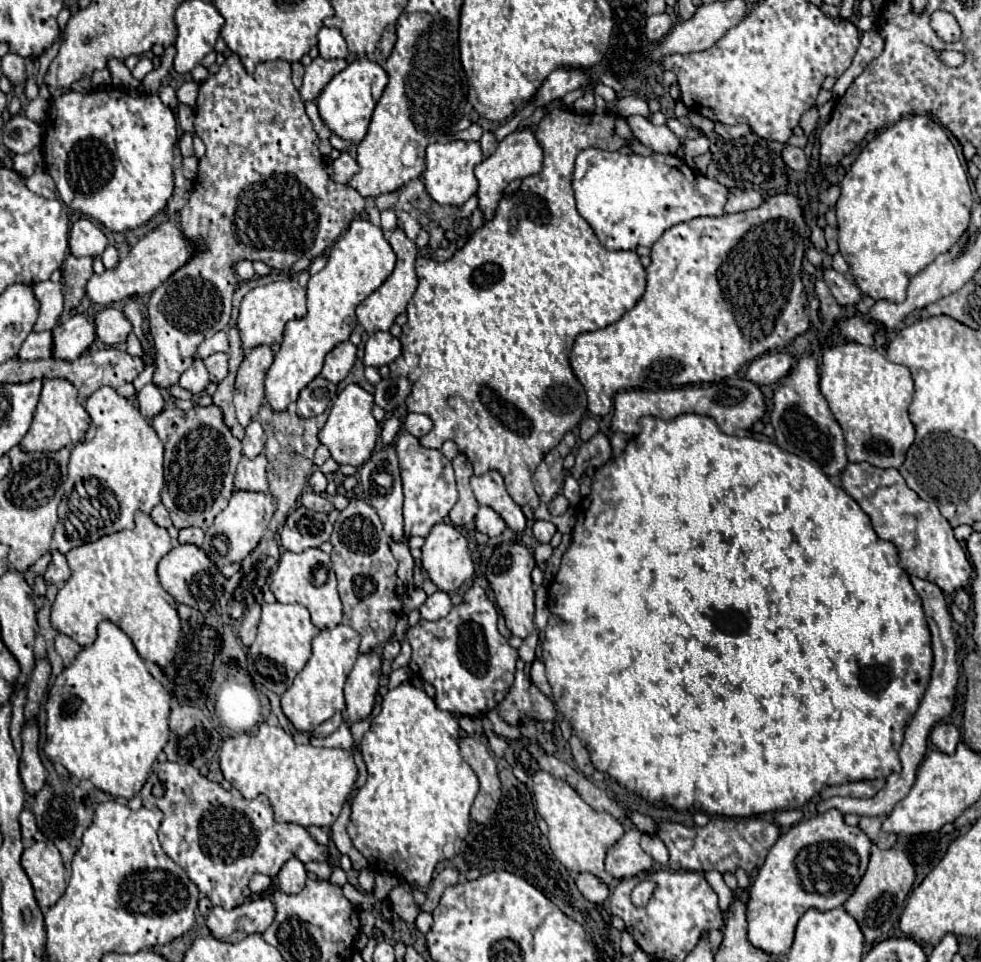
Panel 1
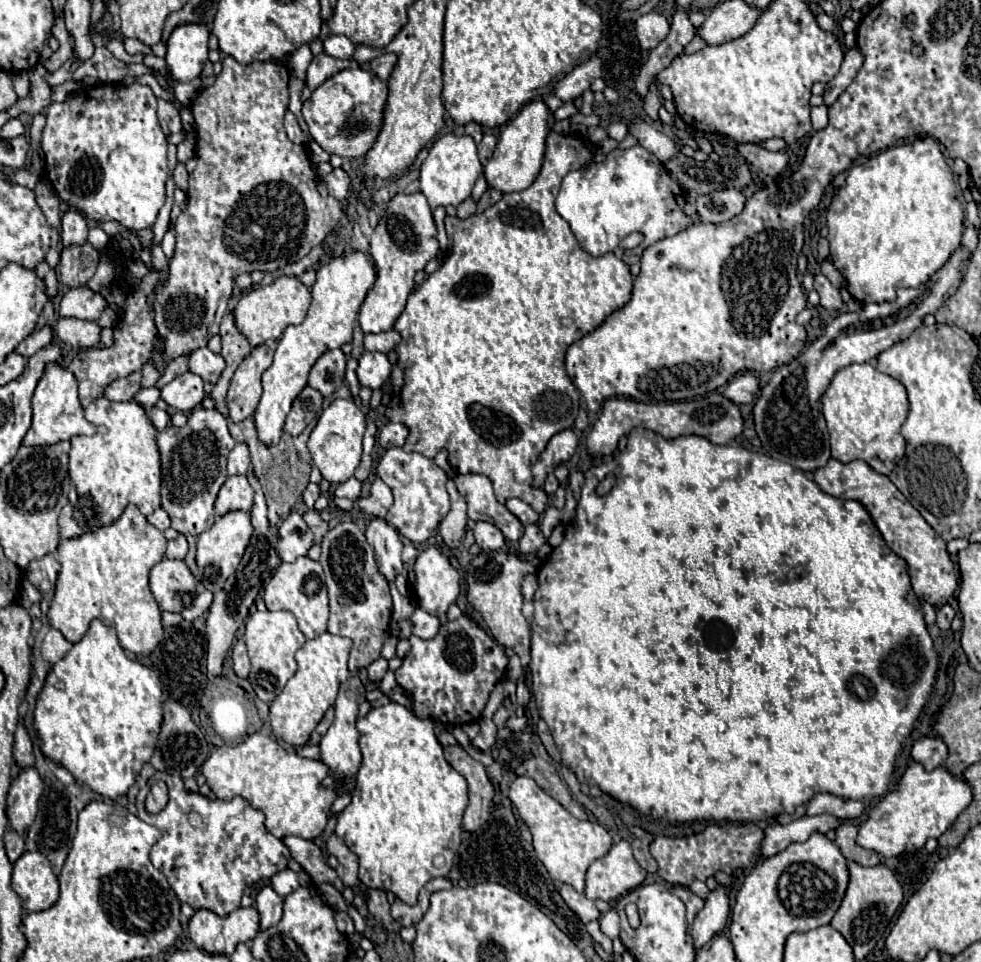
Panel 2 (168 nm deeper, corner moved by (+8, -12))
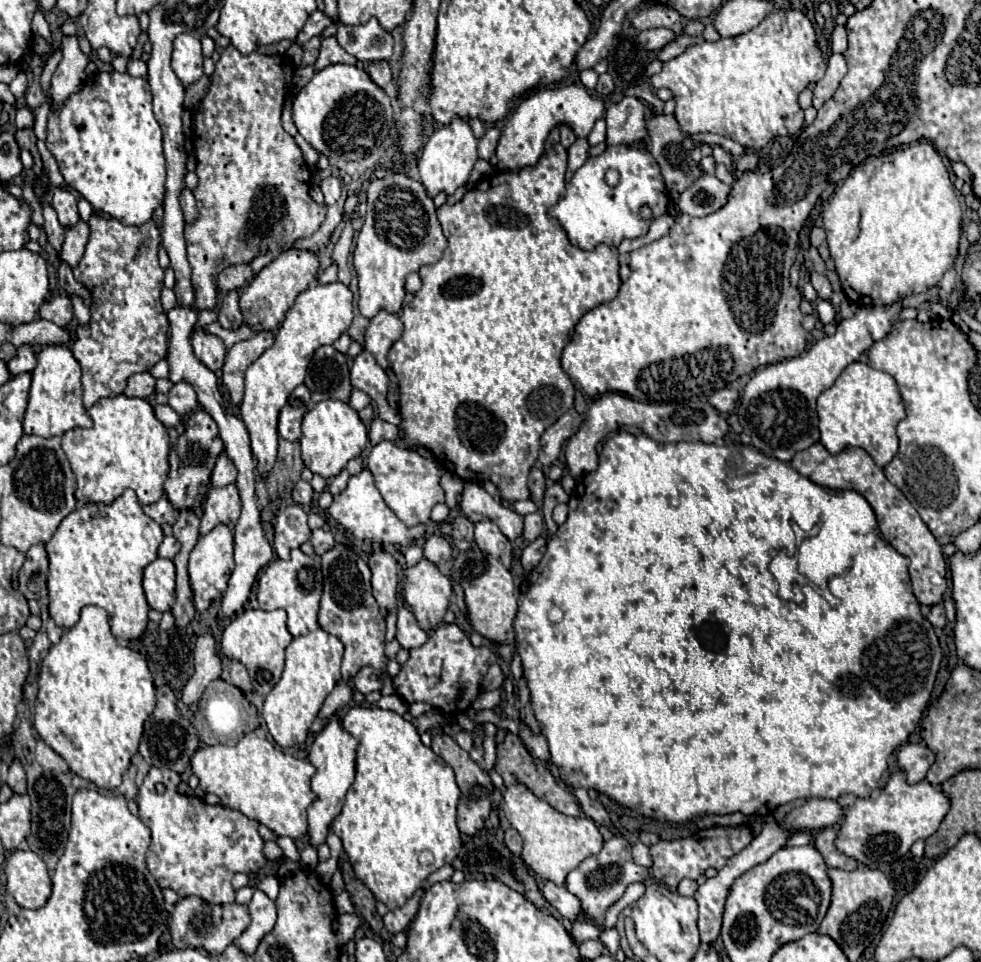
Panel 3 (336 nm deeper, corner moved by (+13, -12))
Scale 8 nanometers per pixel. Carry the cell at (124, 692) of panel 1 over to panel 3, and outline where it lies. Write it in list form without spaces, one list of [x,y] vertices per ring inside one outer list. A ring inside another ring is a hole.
[[[86,606],[80,612],[80,622],[64,632],[60,642],[50,648],[42,662],[34,708],[34,730],[56,754],[68,762],[74,774],[90,780],[98,788],[116,790],[122,784],[122,776],[128,770],[132,756],[138,752],[144,722],[156,706],[154,692],[154,678],[144,656],[116,642],[108,626],[108,614],[104,610]]]

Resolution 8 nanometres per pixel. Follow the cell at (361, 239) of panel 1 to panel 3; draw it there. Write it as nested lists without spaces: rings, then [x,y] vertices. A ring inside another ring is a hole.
[[[342,282],[318,284],[298,294],[296,304],[288,310],[282,328],[278,330],[272,348],[268,348],[248,370],[246,370],[246,394],[240,404],[240,418],[244,420],[252,454],[258,460],[258,474],[266,476],[276,462],[278,452],[278,416],[288,396],[296,386],[304,382],[306,368],[314,352],[324,344],[334,344],[352,322],[352,290]]]

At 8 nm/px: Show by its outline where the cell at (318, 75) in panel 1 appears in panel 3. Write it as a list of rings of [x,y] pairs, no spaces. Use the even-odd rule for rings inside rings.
[[[330,36],[320,46],[320,54],[318,54],[318,60],[314,64],[314,70],[318,72],[330,64],[358,64],[358,60],[354,56],[350,56],[348,52],[344,52],[340,48],[340,44],[336,44],[336,38]]]

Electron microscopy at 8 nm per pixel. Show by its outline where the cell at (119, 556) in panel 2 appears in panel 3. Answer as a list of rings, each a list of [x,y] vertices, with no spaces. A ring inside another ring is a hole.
[[[132,490],[112,504],[84,504],[70,512],[46,544],[50,572],[48,598],[52,620],[70,630],[80,620],[84,606],[98,606],[110,618],[112,634],[120,640],[138,640],[148,628],[148,602],[142,590],[144,568],[158,558],[162,528],[148,518]]]

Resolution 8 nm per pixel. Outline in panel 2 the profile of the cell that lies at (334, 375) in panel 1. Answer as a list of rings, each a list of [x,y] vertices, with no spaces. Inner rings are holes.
[[[337,350],[325,352],[309,374],[309,386],[319,390],[323,396],[331,396],[345,384],[345,354]]]

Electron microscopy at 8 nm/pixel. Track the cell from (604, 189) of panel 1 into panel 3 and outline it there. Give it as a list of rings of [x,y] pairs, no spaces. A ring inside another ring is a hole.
[[[626,144],[608,146],[600,156],[588,158],[588,162],[574,172],[572,180],[566,184],[566,194],[548,210],[568,234],[568,240],[582,248],[594,250],[598,244],[618,248],[624,238],[640,238],[648,234],[650,222],[638,218],[638,208],[648,204],[654,212],[654,218],[660,218],[668,212],[668,190],[662,182],[660,168],[654,162],[648,150],[634,150]],[[614,168],[620,172],[620,184],[610,188],[604,182],[604,172]]]

